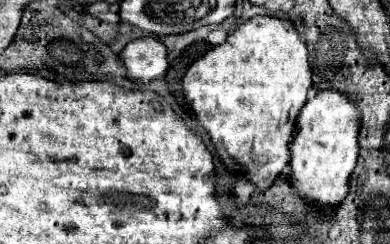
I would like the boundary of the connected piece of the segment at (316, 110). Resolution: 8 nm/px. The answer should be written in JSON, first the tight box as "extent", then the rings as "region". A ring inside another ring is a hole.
{"extent":[290,90,360,208],"region":[[[320,90],[302,106],[290,144],[290,178],[300,196],[324,208],[338,204],[346,196],[348,180],[360,150],[358,130],[360,112],[356,112],[356,104],[352,104],[340,90]]]}

